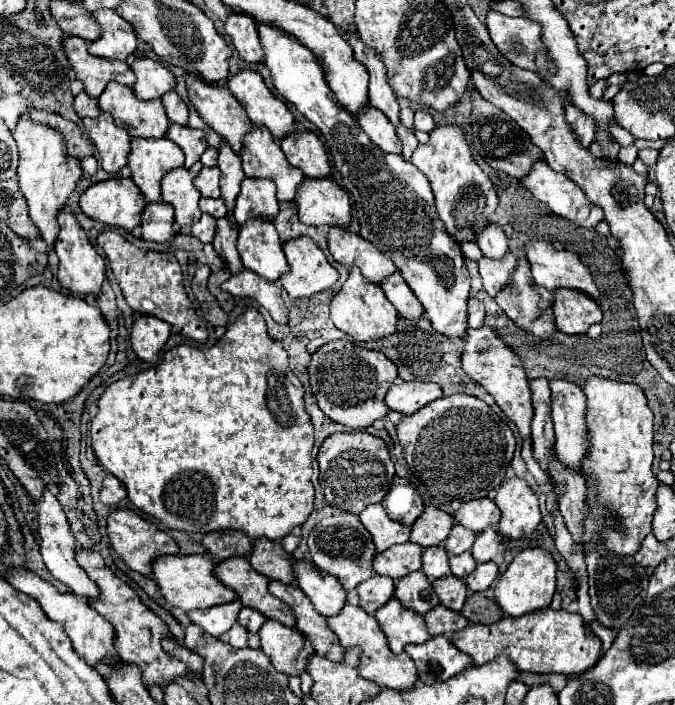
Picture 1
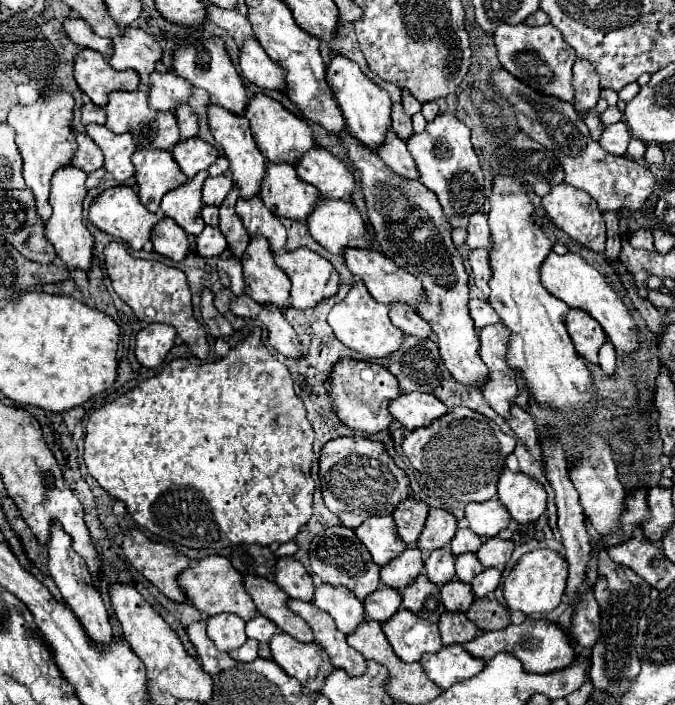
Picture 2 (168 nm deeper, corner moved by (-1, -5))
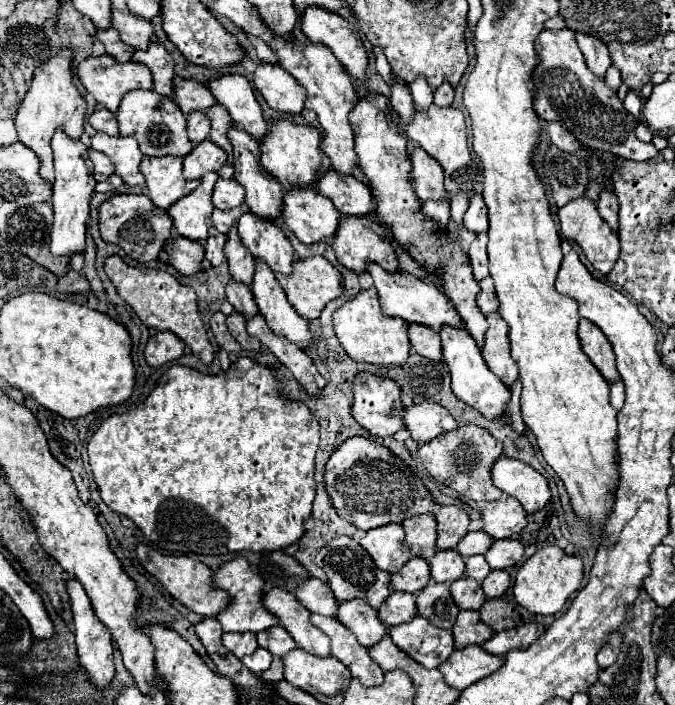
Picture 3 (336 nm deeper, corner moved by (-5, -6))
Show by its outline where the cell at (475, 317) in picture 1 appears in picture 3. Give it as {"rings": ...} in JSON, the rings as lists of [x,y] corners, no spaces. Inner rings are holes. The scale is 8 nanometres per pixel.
{"rings":[[[484,278],[480,280],[480,296],[478,296],[478,306],[484,314],[490,314],[490,312],[496,312],[498,310],[498,300],[496,300],[496,292],[494,292],[494,282],[492,278]]]}

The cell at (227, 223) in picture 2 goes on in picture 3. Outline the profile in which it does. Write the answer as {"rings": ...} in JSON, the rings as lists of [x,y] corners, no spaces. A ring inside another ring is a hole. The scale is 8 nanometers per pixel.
{"rings":[[[236,228],[230,230],[224,252],[226,252],[226,260],[230,266],[232,278],[240,280],[242,284],[252,284],[252,276],[256,272],[256,260],[248,252],[248,248],[244,248],[244,244],[240,244]]]}

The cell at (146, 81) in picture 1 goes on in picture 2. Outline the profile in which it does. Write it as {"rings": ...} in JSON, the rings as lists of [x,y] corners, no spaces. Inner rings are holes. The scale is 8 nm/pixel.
{"rings":[[[154,71],[150,77],[148,105],[156,111],[172,111],[180,103],[186,103],[190,97],[192,85],[186,79],[180,79],[174,73]]]}

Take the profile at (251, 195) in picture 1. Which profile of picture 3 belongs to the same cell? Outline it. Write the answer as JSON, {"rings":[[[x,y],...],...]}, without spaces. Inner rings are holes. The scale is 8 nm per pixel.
{"rings":[[[248,212],[238,222],[238,234],[242,244],[250,250],[250,254],[256,260],[266,262],[272,268],[272,272],[292,272],[294,250],[290,240],[276,224]]]}

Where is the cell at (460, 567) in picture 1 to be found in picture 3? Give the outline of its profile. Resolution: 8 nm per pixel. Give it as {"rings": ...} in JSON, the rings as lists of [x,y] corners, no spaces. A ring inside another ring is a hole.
{"rings":[[[470,556],[470,558],[466,558],[466,576],[482,582],[490,572],[492,572],[492,568],[484,560],[484,556]]]}

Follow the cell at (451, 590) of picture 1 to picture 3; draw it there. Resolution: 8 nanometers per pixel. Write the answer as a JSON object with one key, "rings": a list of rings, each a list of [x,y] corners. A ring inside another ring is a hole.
{"rings":[[[460,578],[460,580],[452,582],[450,592],[460,610],[478,610],[486,602],[480,582],[476,582],[472,578]]]}

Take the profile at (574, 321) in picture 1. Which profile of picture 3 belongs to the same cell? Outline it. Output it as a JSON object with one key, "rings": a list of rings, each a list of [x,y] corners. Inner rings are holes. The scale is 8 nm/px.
{"rings":[[[582,318],[580,328],[578,328],[578,336],[580,336],[580,342],[582,342],[584,354],[600,370],[600,374],[606,378],[606,382],[612,384],[612,382],[620,380],[612,346],[608,344],[608,338],[600,332],[600,328],[596,328],[596,324]]]}

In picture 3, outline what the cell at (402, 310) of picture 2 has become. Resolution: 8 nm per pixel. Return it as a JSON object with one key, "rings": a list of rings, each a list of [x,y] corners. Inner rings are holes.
{"rings":[[[410,324],[408,326],[408,336],[410,336],[410,344],[414,348],[416,354],[434,360],[434,362],[442,362],[442,346],[440,346],[440,336],[420,324]]]}

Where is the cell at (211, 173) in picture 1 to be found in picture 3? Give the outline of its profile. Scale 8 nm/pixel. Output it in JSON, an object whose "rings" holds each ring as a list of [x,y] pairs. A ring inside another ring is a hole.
{"rings":[[[218,178],[212,194],[214,206],[220,210],[230,210],[240,204],[244,204],[244,188],[236,180],[224,180]]]}

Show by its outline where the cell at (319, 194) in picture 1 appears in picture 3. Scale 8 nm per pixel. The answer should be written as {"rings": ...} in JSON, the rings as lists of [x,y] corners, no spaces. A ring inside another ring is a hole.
{"rings":[[[348,216],[340,222],[340,228],[336,230],[332,248],[336,252],[336,258],[342,266],[346,266],[348,270],[360,274],[366,272],[366,264],[368,262],[376,262],[380,264],[384,270],[388,272],[396,272],[398,270],[398,258],[396,258],[396,250],[392,246],[392,240],[386,234],[386,228],[370,218],[354,218]]]}

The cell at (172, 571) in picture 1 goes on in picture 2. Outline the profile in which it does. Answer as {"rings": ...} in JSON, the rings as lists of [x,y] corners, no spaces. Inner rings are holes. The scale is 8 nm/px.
{"rings":[[[208,555],[200,561],[196,561],[194,565],[190,565],[188,569],[184,569],[178,575],[178,585],[184,591],[186,599],[200,611],[206,615],[218,615],[218,613],[236,613],[238,617],[242,617],[244,621],[252,619],[258,611],[250,599],[250,595],[244,591],[244,583],[242,583],[242,575],[230,565],[230,561],[226,557],[220,555]]]}

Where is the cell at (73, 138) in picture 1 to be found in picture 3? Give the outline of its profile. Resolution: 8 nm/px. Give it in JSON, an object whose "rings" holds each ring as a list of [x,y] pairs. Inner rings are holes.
{"rings":[[[90,148],[90,160],[94,162],[94,178],[96,178],[96,182],[104,182],[110,174],[114,174],[114,164],[110,162],[108,156],[104,156],[104,154]]]}

